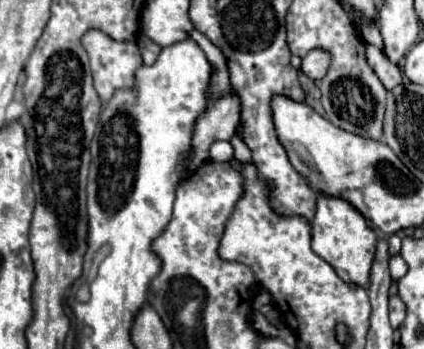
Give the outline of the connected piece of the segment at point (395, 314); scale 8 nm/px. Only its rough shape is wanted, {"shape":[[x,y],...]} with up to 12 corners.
{"shape":[[397,296],[389,300],[391,328],[397,330],[405,318]]}

